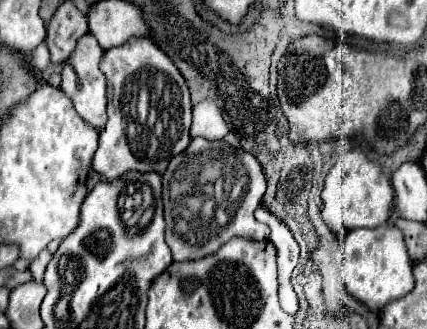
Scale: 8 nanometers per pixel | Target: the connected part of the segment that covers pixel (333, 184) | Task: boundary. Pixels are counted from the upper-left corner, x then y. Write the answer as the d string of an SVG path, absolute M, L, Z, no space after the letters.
M352 150L342 154L340 160L334 164L334 168L326 174L322 196L326 202L336 204L332 214L322 214L322 220L332 232L338 234L338 226L344 226L346 230L354 230L362 226L376 228L386 224L394 200L394 190L390 186L390 180L382 174L376 162L368 160L360 150Z

